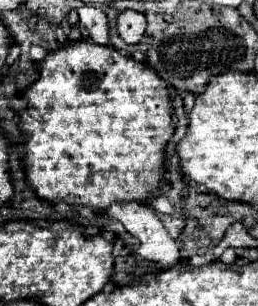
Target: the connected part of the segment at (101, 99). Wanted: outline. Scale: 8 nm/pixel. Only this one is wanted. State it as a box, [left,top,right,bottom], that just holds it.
[19,41,175,213]

